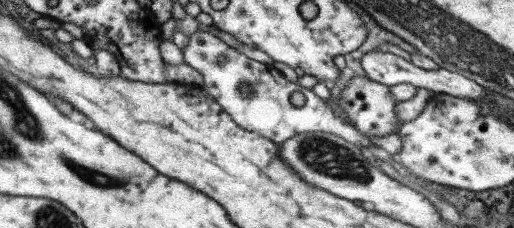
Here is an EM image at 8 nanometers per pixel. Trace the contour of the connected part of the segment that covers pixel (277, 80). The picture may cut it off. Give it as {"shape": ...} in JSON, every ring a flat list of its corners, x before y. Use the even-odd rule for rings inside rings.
{"shape":[[201,31,187,35,187,45,181,49,181,53,183,53,185,65,189,65,191,69,201,73,201,79,203,79,201,87,245,131,259,133,259,137,265,137,265,139,269,139,269,141,273,141,277,145,287,141,287,139,291,139,291,137,295,137,295,135,299,135,299,133,323,131,323,133,331,133,331,135,351,143,357,149,361,149,361,147,367,147,369,151,373,149,369,139,365,139,355,127,343,123,331,111,329,103,325,103,319,97,315,97,311,93,311,89,303,89,297,83,289,83,277,69,273,69,273,65,263,65,263,63,257,63,253,59,247,59,237,49,227,47,215,35,201,33],[241,83,249,83,249,89,251,89,249,95,245,95,241,91],[293,91,303,93,305,101,303,101,301,107,293,107,291,105,289,97,291,97]]}

